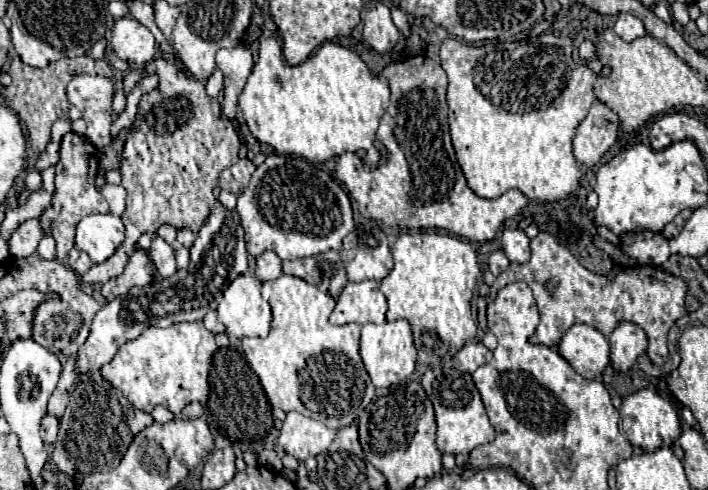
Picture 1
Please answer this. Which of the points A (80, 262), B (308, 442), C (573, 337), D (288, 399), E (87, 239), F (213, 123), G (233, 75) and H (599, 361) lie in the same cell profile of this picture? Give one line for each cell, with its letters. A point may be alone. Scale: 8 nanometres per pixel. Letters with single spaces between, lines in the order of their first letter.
A
B
C H
D
E
F
G

